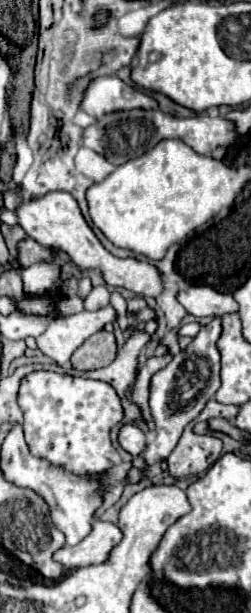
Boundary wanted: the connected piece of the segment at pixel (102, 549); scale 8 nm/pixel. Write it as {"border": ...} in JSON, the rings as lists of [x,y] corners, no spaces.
{"border":[[[94,521],[92,533],[84,541],[74,547],[64,545],[54,553],[54,559],[64,567],[64,571],[98,565],[108,559],[108,553],[120,543],[120,539],[122,531],[114,523]]]}

